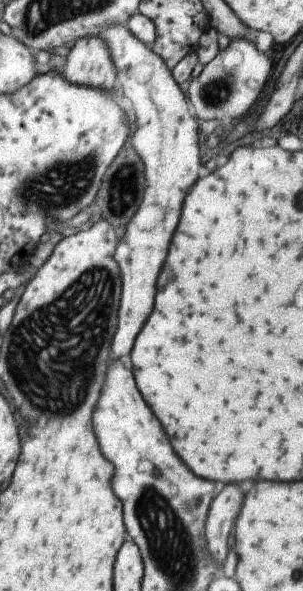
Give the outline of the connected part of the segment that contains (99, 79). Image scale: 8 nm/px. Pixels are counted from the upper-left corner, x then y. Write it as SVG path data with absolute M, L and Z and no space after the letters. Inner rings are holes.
M98 35L75 40L61 73L70 85L86 86L95 90L114 91L116 70L111 64L108 50Z

